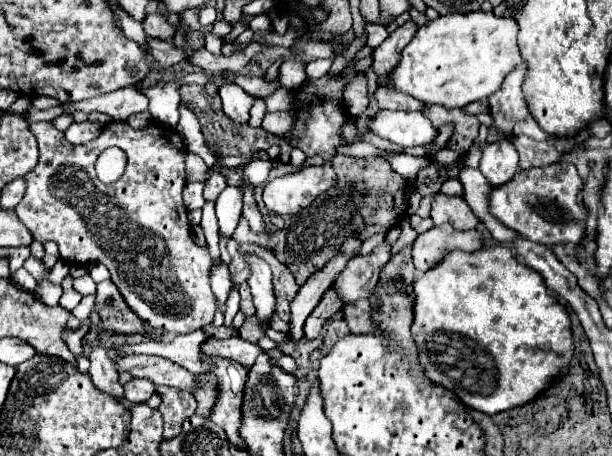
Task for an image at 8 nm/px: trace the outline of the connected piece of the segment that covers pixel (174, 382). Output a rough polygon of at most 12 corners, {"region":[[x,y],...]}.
{"region":[[118,356],[118,372],[188,392],[194,374],[162,356]]}

